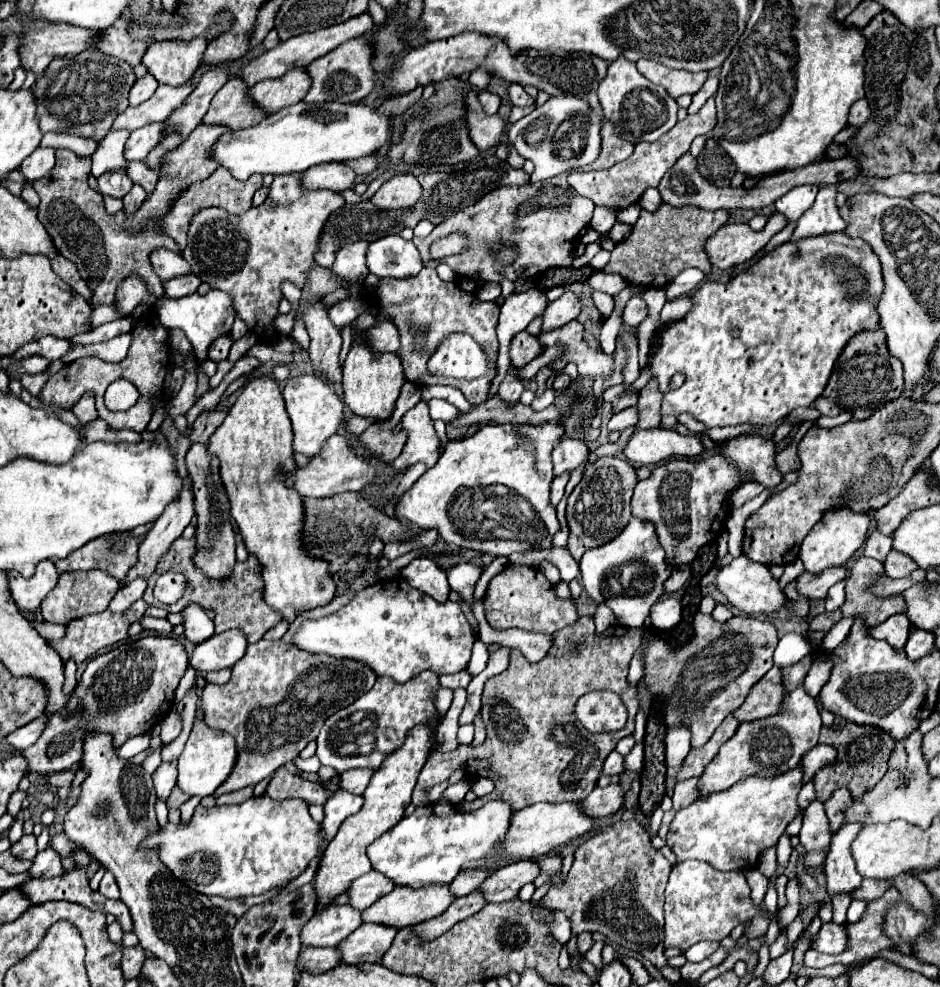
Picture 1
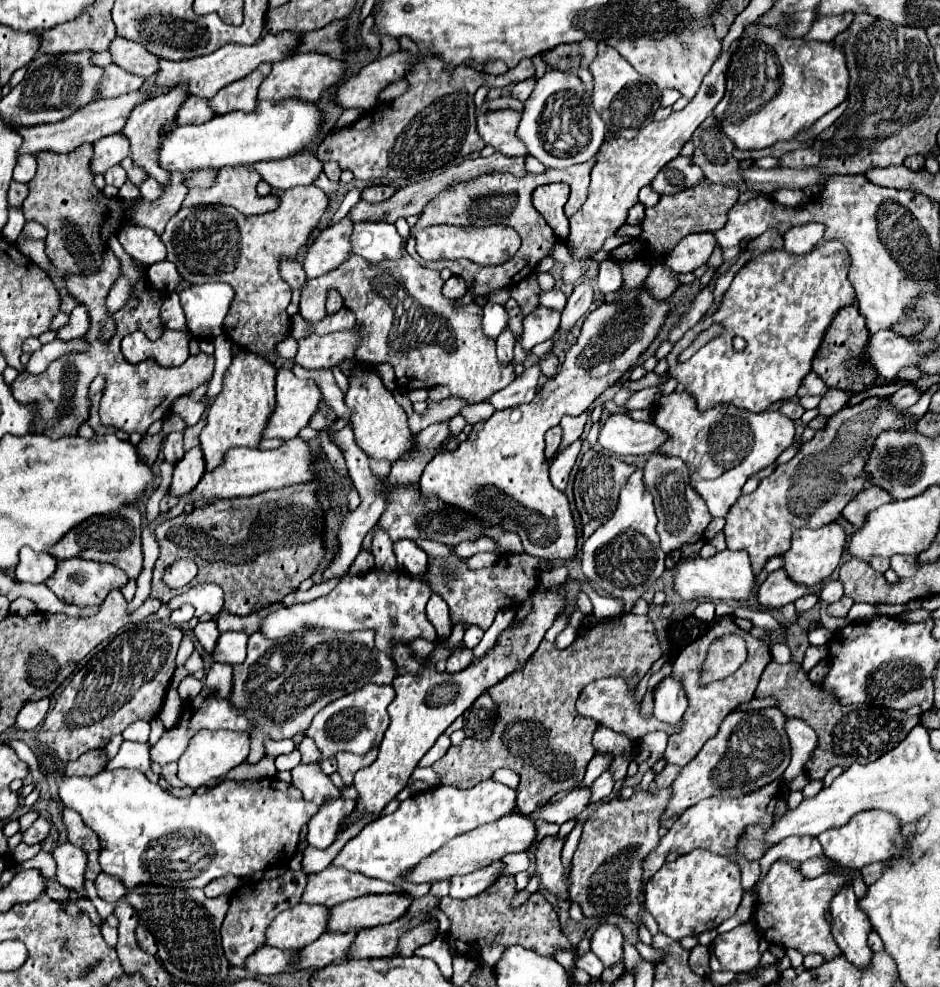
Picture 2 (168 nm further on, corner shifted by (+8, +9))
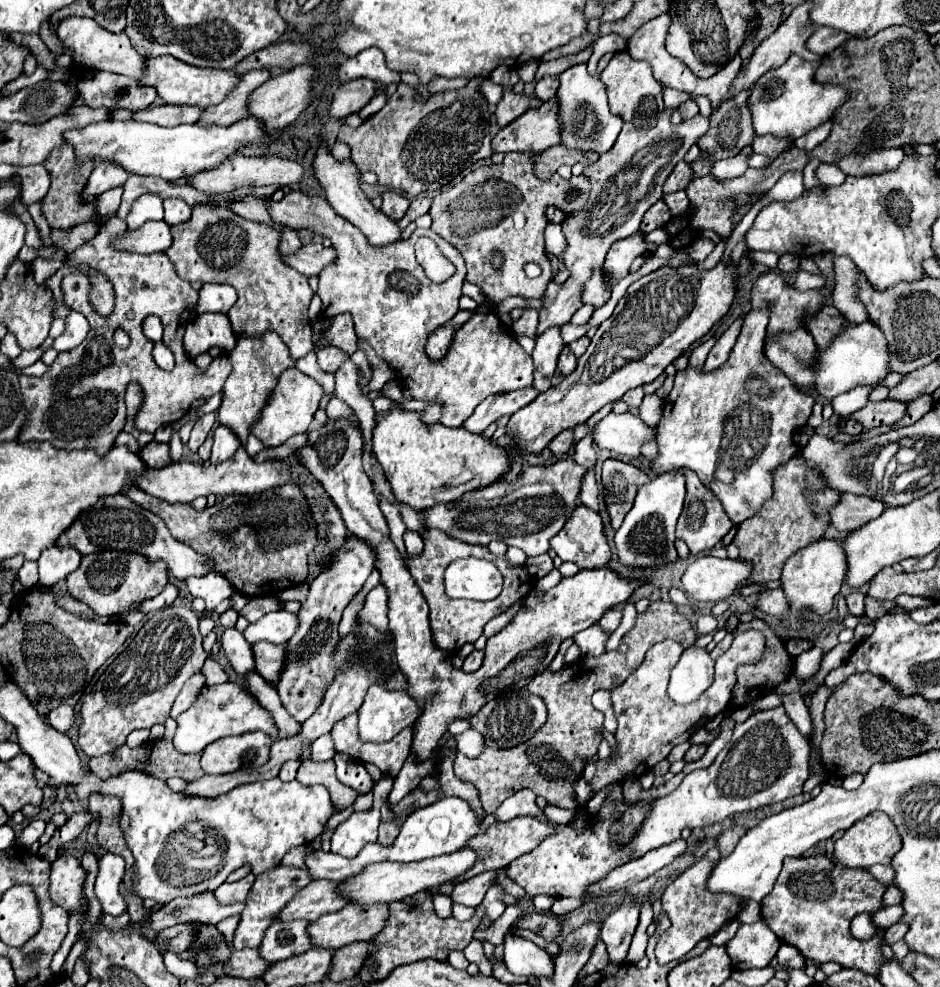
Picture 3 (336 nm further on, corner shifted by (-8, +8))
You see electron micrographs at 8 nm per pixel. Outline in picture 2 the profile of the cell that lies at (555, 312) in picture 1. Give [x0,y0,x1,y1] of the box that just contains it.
[522,307,560,351]

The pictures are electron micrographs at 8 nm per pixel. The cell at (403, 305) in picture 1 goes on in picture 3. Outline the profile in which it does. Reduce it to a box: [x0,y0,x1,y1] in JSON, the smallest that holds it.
[270,192,532,426]

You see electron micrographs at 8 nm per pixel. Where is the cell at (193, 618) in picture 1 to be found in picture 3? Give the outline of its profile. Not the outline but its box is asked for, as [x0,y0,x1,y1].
[222,628,254,674]

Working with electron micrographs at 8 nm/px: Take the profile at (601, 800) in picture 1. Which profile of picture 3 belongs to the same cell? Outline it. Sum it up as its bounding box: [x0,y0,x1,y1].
[452,816,556,884]

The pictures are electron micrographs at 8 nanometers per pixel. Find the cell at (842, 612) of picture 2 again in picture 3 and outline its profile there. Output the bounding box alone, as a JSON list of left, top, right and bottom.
[866,596,898,620]

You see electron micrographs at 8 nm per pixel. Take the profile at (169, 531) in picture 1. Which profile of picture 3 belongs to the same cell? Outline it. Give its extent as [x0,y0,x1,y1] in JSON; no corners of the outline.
[210,424,240,464]

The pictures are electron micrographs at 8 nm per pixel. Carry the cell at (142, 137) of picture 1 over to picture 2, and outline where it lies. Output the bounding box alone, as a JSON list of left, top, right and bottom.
[92,133,130,173]

